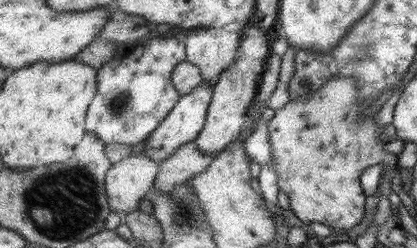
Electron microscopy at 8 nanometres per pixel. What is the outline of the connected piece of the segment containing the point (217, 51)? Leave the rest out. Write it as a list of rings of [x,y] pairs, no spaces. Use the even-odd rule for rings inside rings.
[[[194,28],[186,31],[186,61],[196,65],[203,82],[216,84],[220,75],[235,61],[241,37],[237,29]]]

